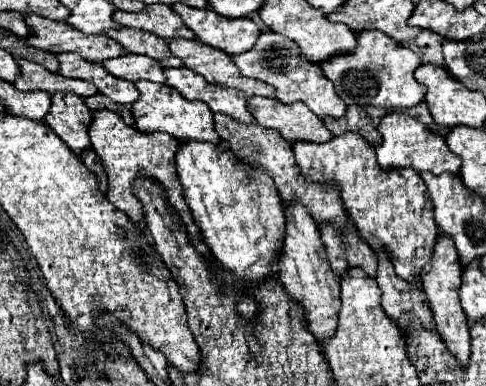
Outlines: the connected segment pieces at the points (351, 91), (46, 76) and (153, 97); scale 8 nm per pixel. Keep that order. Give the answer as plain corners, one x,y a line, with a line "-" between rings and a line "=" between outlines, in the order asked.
360,32
358,46
352,54
336,54
320,62
322,72
334,84
338,96
350,106
378,106
378,108
412,108
424,100
426,90
414,78
420,58
406,46
400,46
384,32
=
20,60
18,64
20,64
20,70
22,70
20,78
14,82
14,86
18,90
24,90
24,92
42,90
42,92
48,92
48,94
72,92
72,94
78,94
82,98
98,94
96,86
92,86
90,82
74,80
74,78
70,80
70,78
64,78
60,74
52,74
46,68
42,68
40,64
30,62
30,60
=
140,80
140,82
136,82
136,88
140,92
140,98
132,104
132,116
134,116
140,132
144,132
144,134
166,132
180,142
198,140
198,142
208,142
214,146
220,144
220,138
214,130
214,114
204,102
198,102
198,100
188,102
176,90
172,90
168,84
154,84
148,80

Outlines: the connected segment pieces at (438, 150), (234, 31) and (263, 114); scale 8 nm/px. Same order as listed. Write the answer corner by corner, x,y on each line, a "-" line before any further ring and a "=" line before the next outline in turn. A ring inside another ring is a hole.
392,112
382,118
378,124
378,132
382,136
382,144
376,148
378,164
382,170
394,170
394,168
412,168
418,174
432,172
432,174
458,174
460,170
460,158
450,152
446,146
446,140
434,132
428,130
424,124
416,122
412,116
404,112
=
174,4
172,8
200,42
230,56
250,50
260,36
258,26
250,18
224,18
214,10
198,10
184,4
=
252,96
248,98
248,110
254,114
260,126
278,130
280,136
290,144
294,142
330,142
332,140
330,130
302,102
282,104
280,100

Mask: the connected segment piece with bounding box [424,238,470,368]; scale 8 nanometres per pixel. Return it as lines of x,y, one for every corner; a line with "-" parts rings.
438,238
432,266
428,266
428,278
424,278
424,292
428,296
428,304
440,338
448,346
448,352
458,360
458,364
466,368
470,360
470,330
468,322
464,322
464,310
460,310
460,298
458,298
460,276
462,270
460,264
456,262
456,248
452,246
452,238

